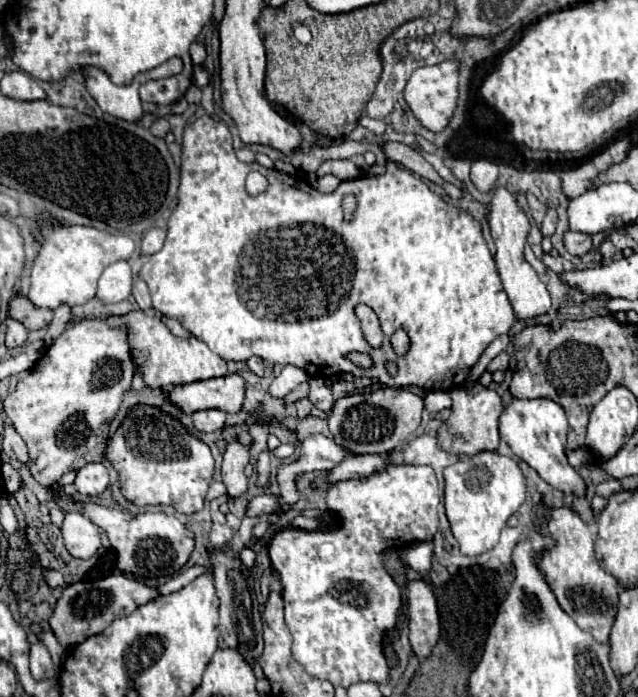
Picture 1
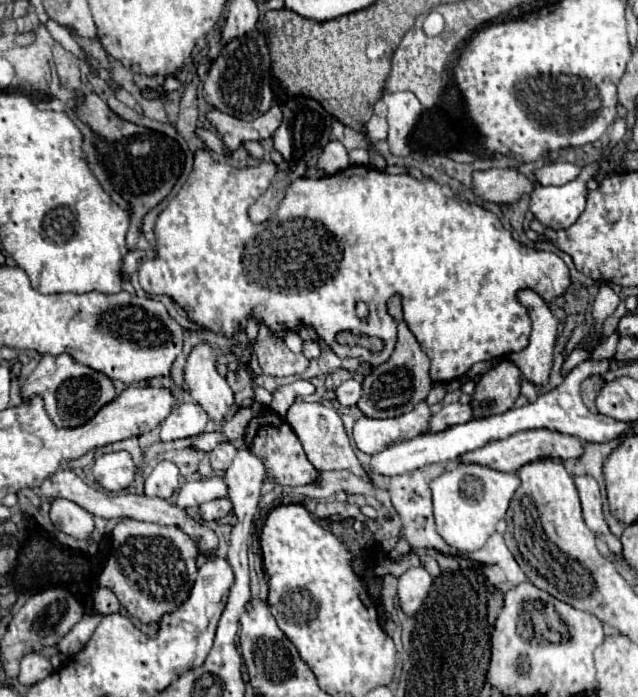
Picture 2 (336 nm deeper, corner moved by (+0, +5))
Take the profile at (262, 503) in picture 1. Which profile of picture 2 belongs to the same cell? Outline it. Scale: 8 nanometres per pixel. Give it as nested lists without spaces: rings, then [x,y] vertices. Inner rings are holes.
[[[223,498],[223,500],[211,500],[211,502],[201,504],[199,508],[201,508],[203,520],[219,520],[219,518],[223,518],[225,514],[233,512],[233,504],[231,504],[229,498]]]

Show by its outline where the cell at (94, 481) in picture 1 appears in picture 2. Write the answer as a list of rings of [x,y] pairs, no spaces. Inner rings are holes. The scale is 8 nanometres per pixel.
[[[111,452],[95,458],[95,480],[109,492],[121,492],[131,486],[135,476],[135,464],[127,452]]]

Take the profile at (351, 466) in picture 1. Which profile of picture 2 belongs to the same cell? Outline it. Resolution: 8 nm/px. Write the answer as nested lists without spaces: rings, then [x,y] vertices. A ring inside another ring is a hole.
[[[461,402],[447,404],[437,414],[431,416],[425,434],[437,434],[437,432],[443,432],[451,426],[465,424],[469,420],[471,420],[471,406],[469,404],[461,404]]]

